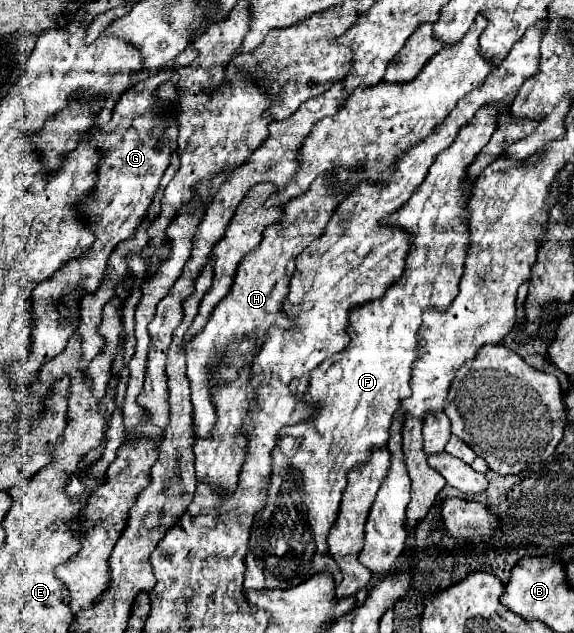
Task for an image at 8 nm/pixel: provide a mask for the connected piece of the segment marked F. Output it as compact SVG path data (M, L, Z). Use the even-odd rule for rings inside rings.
M508 98L508 102L500 102L500 106L496 104L488 104L488 106L482 106L476 114L474 114L474 122L472 124L466 124L464 128L460 128L460 134L456 136L456 140L452 142L452 146L448 146L444 152L440 152L434 160L434 164L430 166L424 182L418 186L418 190L412 194L412 198L394 214L386 216L382 220L382 224L390 224L390 226L398 226L406 232L410 232L414 236L412 240L412 246L408 248L408 258L406 258L406 266L404 266L404 274L384 292L382 298L378 300L372 300L372 302L366 302L364 306L356 306L352 312L350 312L350 318L348 318L348 336L350 336L350 344L340 352L340 354L334 354L330 356L328 360L324 360L314 372L312 372L312 378L310 378L310 388L308 392L304 394L302 400L306 400L312 408L314 408L314 416L302 424L296 424L296 426L286 426L280 436L292 436L296 442L294 442L294 448L292 448L292 454L282 454L280 450L274 450L274 464L272 464L272 482L270 482L270 492L268 492L268 502L266 502L266 508L256 516L254 520L254 526L252 526L252 538L250 538L250 554L246 558L246 580L244 580L244 588L282 588L282 576L280 578L274 578L274 570L282 570L282 568L288 568L288 566L306 566L306 568L320 568L320 570L326 570L328 568L328 562L326 562L326 548L324 548L324 538L328 536L328 530L332 528L332 524L336 522L336 516L338 516L338 508L340 508L340 500L342 500L342 492L346 488L346 474L350 472L350 468L354 468L356 464L364 464L368 462L370 458L370 452L372 452L372 446L384 446L388 442L388 430L390 430L390 424L392 424L392 416L394 412L400 408L400 402L404 398L408 398L410 394L410 374L412 374L412 366L418 358L418 328L420 328L420 322L422 322L422 312L428 310L428 308L436 308L436 310L446 310L452 300L456 298L458 294L458 284L460 284L460 278L462 278L462 270L464 270L464 258L466 258L466 250L468 250L468 212L466 212L466 204L468 204L468 198L470 198L470 184L466 182L466 176L468 176L468 168L470 164L476 160L476 154L480 154L480 150L488 144L490 136L494 134L496 130L496 122L498 122L498 116L500 112L498 110L508 110L510 108L510 102L512 98Z

